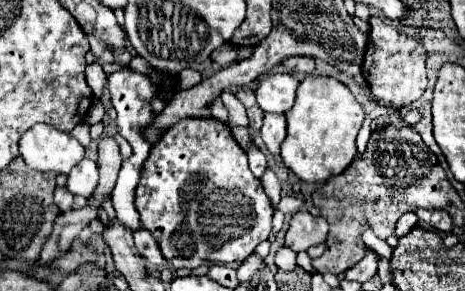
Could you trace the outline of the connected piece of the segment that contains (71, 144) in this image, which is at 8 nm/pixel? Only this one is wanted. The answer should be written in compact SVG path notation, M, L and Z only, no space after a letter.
M36 125L22 135L20 155L30 169L68 175L84 159L84 147L68 133L50 125Z

